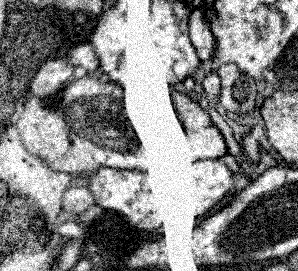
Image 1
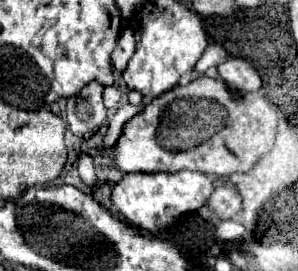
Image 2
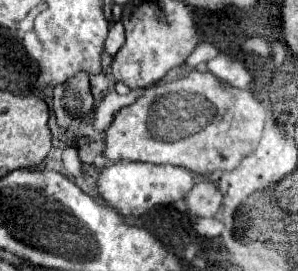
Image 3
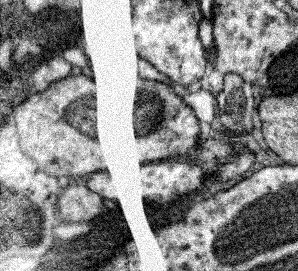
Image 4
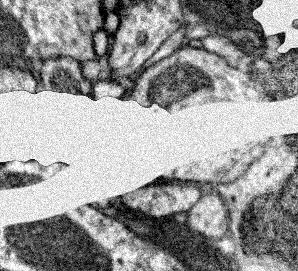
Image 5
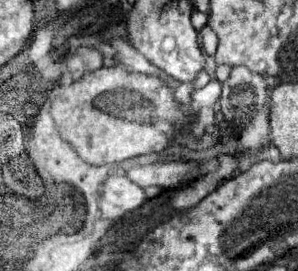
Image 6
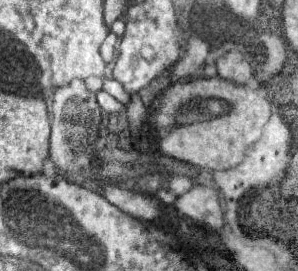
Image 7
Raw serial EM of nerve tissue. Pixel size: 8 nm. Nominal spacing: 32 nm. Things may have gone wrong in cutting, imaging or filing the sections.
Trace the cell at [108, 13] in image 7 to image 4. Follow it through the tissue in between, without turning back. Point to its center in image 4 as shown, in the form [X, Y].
[205, 4]

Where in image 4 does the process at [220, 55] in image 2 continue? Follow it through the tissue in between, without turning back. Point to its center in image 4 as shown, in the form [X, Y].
[75, 57]

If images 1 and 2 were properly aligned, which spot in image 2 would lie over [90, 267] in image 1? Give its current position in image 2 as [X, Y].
[215, 269]

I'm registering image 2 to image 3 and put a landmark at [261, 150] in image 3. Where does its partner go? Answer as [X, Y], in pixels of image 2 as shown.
[278, 150]

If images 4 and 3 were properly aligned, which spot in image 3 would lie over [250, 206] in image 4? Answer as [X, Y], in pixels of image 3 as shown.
[68, 210]

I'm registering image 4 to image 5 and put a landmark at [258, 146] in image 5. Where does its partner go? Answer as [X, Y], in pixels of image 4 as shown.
[27, 138]

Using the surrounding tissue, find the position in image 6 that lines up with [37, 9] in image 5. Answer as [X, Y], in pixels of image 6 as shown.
[264, 28]

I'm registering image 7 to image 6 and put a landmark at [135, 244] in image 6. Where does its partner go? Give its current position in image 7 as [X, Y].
[189, 252]

